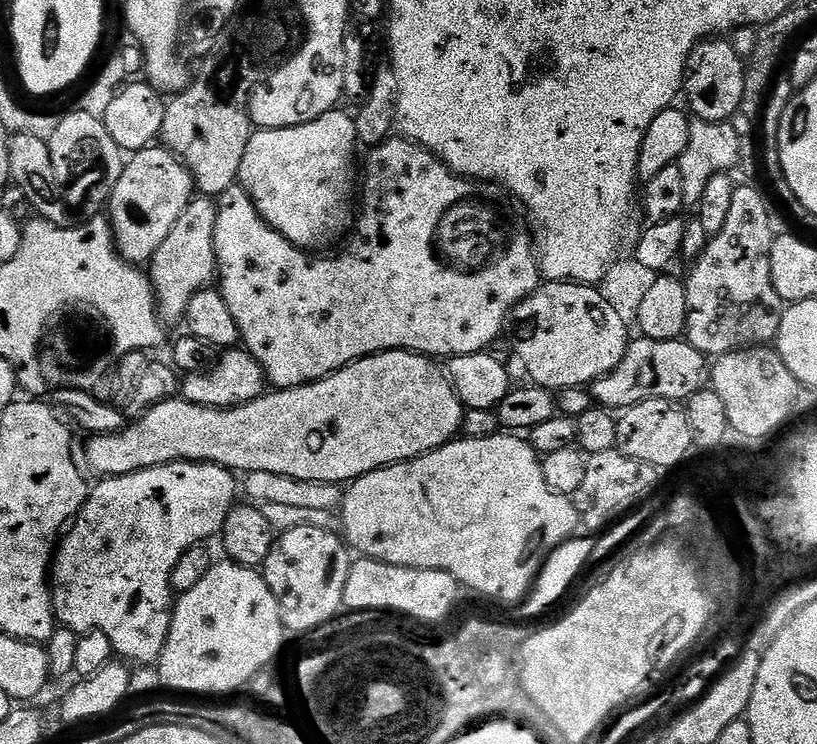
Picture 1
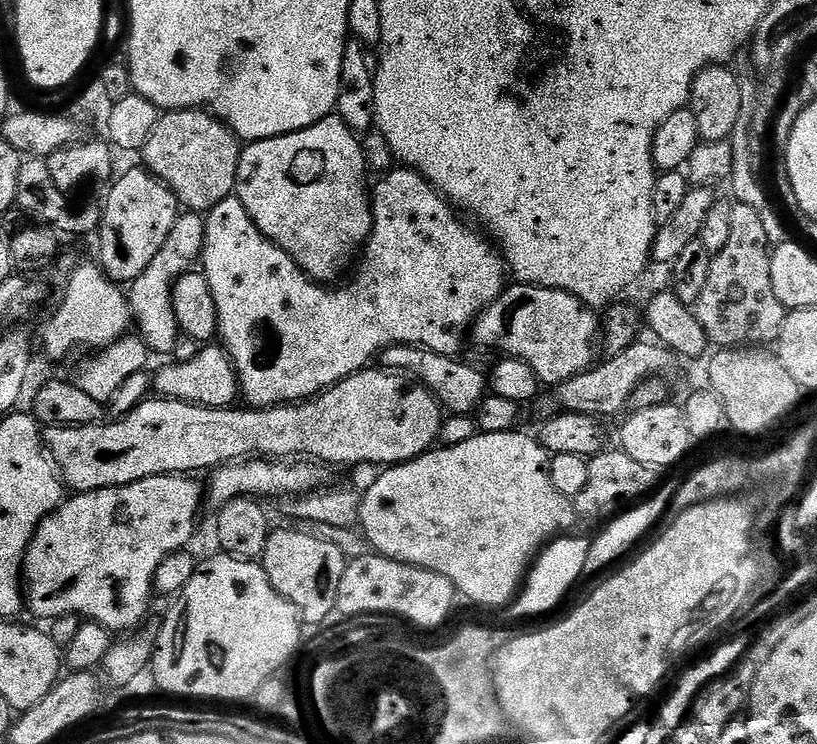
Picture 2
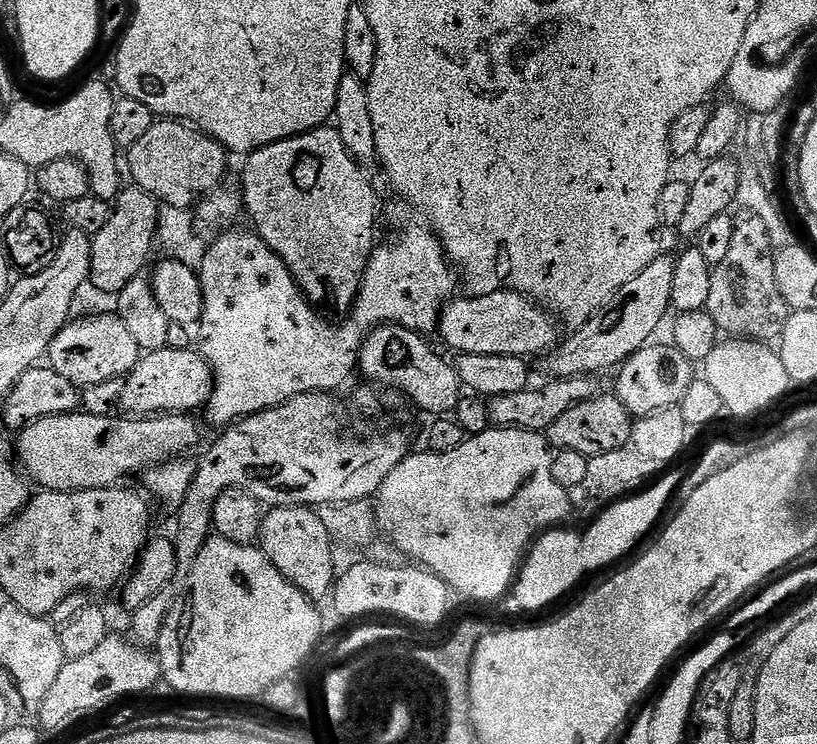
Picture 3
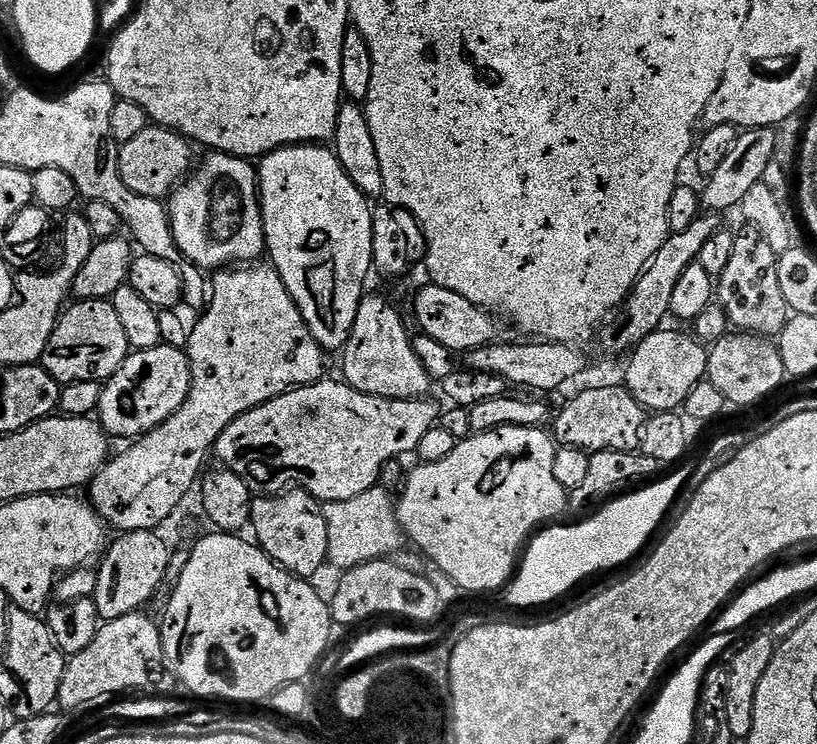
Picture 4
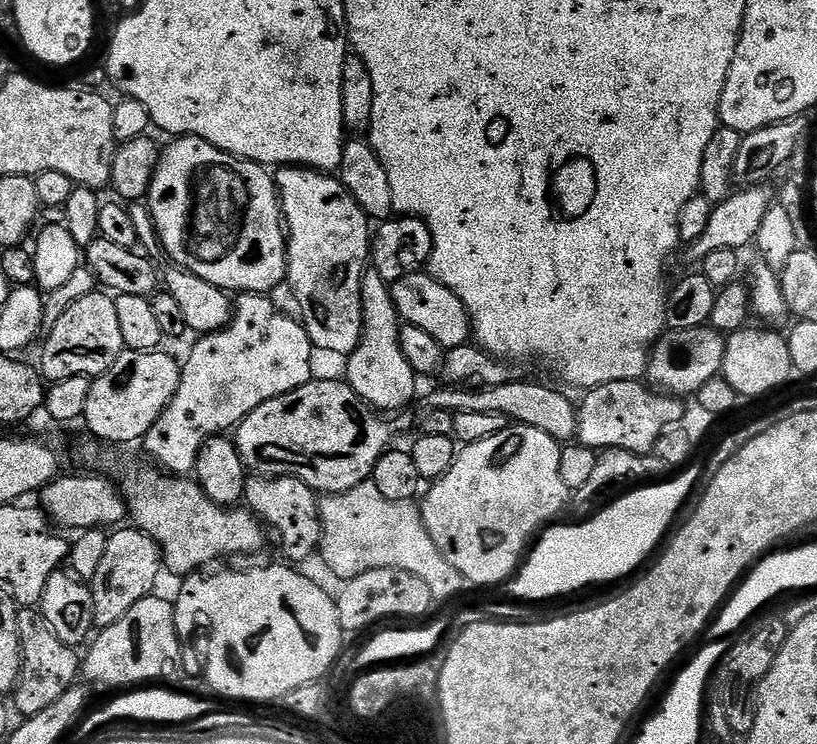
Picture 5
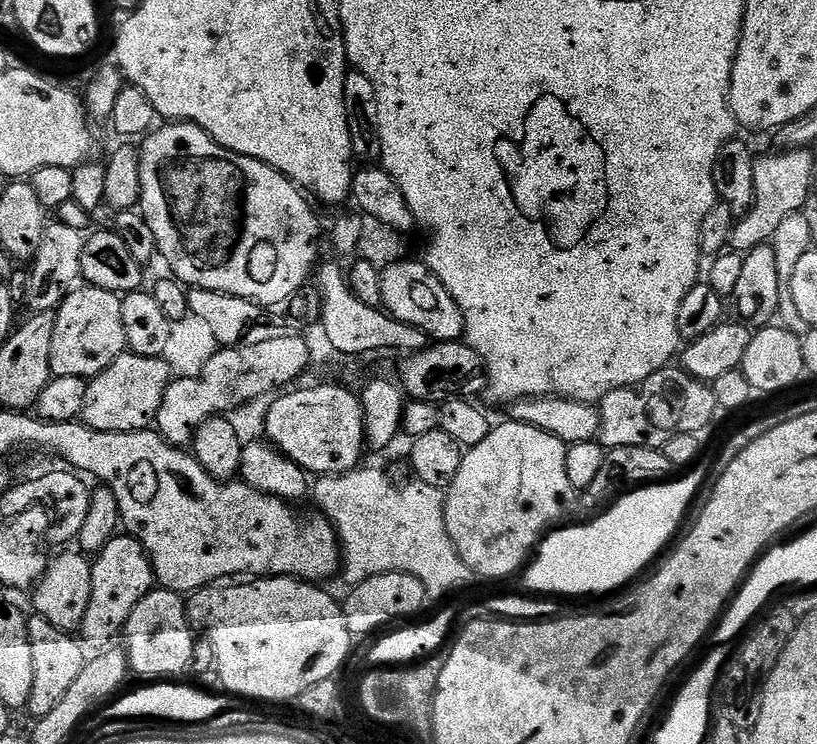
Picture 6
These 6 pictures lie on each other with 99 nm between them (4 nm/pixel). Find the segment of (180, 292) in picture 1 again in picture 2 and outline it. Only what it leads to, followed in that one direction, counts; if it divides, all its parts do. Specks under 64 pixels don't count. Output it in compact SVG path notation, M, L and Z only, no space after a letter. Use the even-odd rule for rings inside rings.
M185 211L177 215L166 242L162 242L162 250L154 254L150 266L146 266L146 270L142 270L142 274L138 274L138 278L132 281L127 289L126 295L135 331L153 353L171 354L182 335L172 305L172 288L176 284L176 279L189 271L195 265L192 264L195 260L197 263L201 259L203 251L204 216L199 212Z

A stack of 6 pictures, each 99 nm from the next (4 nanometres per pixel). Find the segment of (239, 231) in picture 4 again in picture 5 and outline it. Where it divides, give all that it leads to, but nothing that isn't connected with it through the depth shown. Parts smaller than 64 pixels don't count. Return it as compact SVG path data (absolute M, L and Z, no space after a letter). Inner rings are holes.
M182 136L173 139L171 143L169 148L165 147L161 151L160 161L146 197L146 207L152 213L152 221L160 236L160 244L165 250L167 259L179 268L183 268L185 272L192 272L198 278L210 282L215 288L224 289L229 294L268 294L271 293L271 288L276 288L279 284L283 285L288 274L288 242L284 213L280 210L280 193L276 190L273 173L265 165L255 164L253 160L241 160L239 156L220 152L214 146L210 146L210 142L197 136Z

